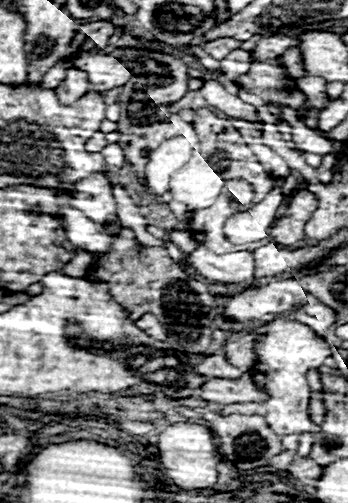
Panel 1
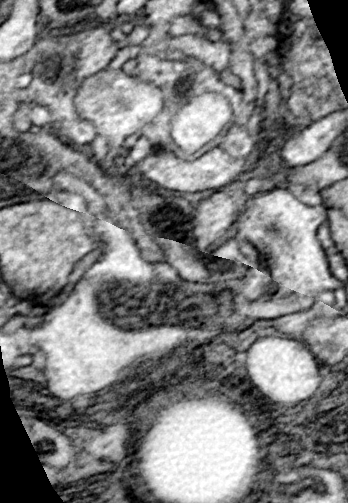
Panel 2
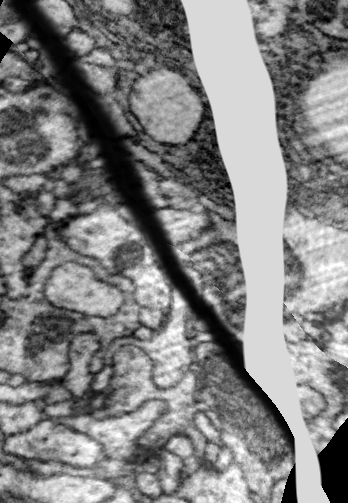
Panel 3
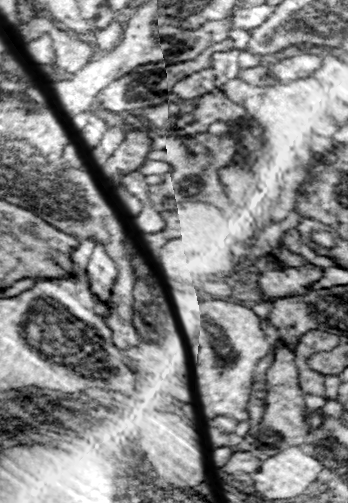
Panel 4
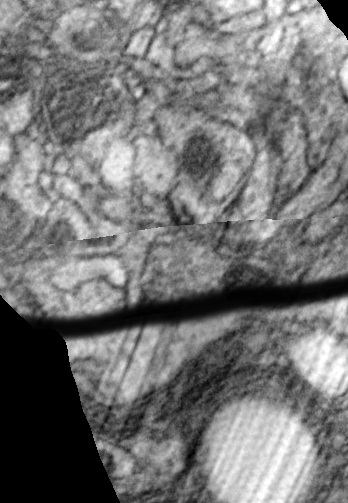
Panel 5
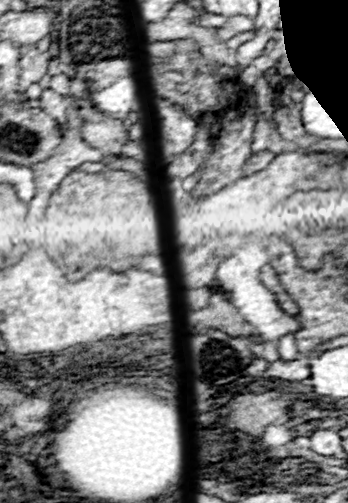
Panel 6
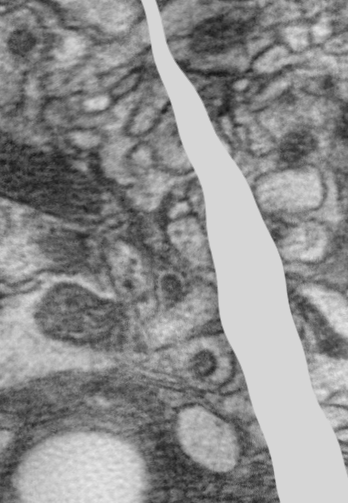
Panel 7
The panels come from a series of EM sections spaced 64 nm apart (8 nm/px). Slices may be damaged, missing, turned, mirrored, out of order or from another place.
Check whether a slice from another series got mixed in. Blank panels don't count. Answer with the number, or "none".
none

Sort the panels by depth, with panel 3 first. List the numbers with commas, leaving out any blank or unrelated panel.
3, 7, 4, 2, 1, 5, 6

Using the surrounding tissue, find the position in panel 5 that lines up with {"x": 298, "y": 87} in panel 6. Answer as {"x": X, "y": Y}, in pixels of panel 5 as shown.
{"x": 330, "y": 65}

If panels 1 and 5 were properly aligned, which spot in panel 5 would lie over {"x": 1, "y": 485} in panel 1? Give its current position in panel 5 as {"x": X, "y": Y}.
{"x": 182, "y": 488}

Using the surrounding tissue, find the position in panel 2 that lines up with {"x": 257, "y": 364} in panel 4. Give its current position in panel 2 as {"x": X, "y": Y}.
{"x": 318, "y": 232}

